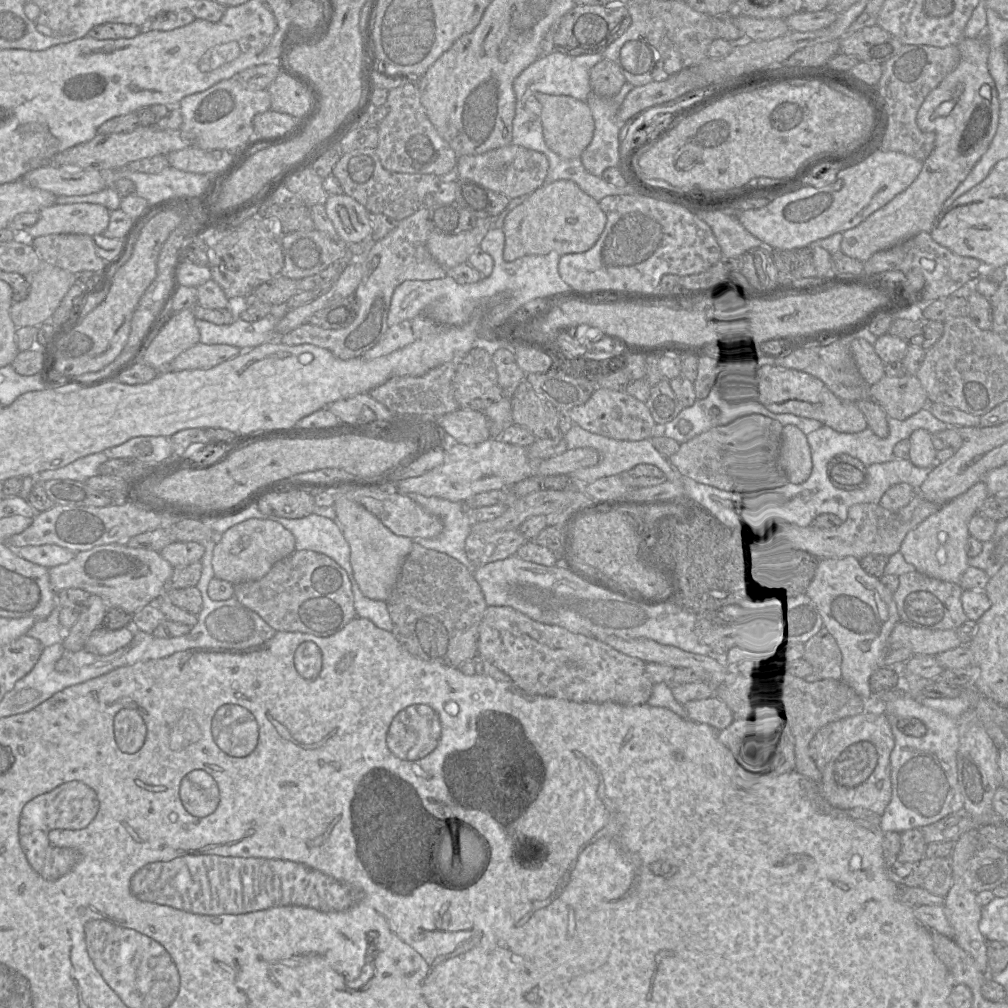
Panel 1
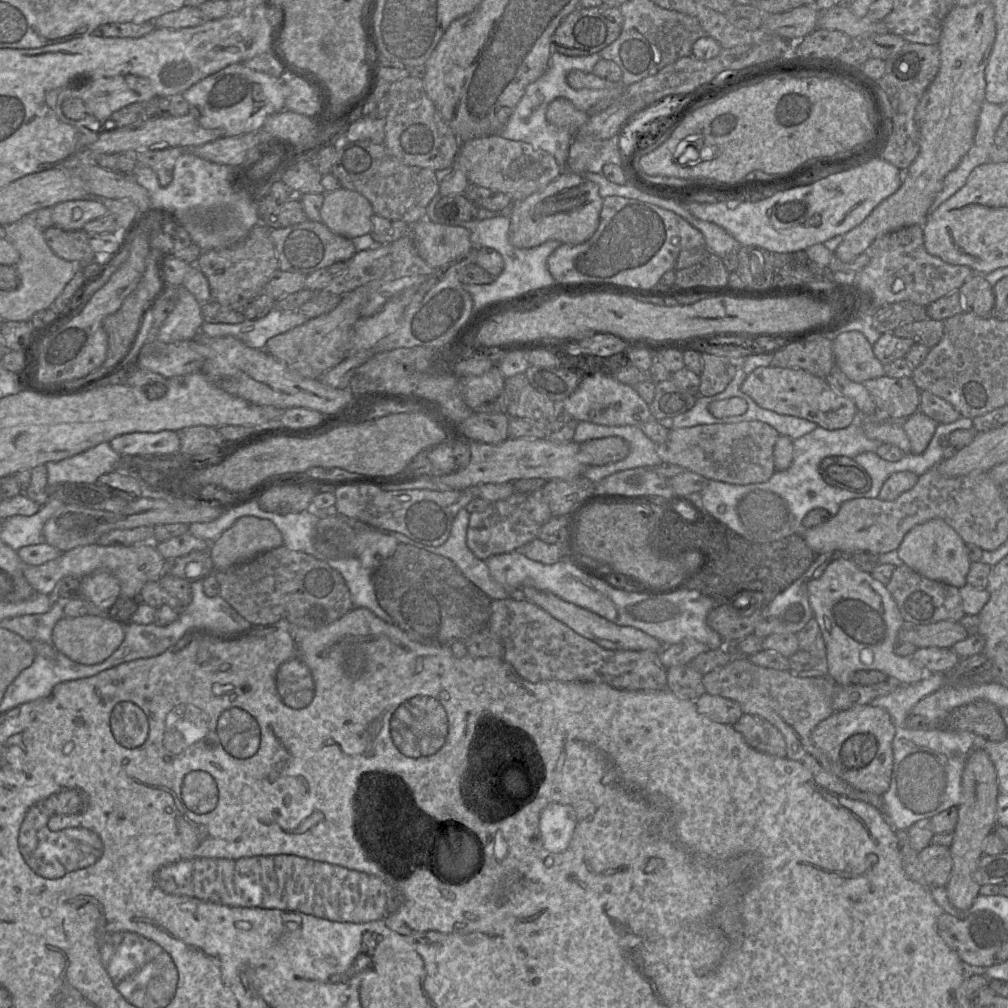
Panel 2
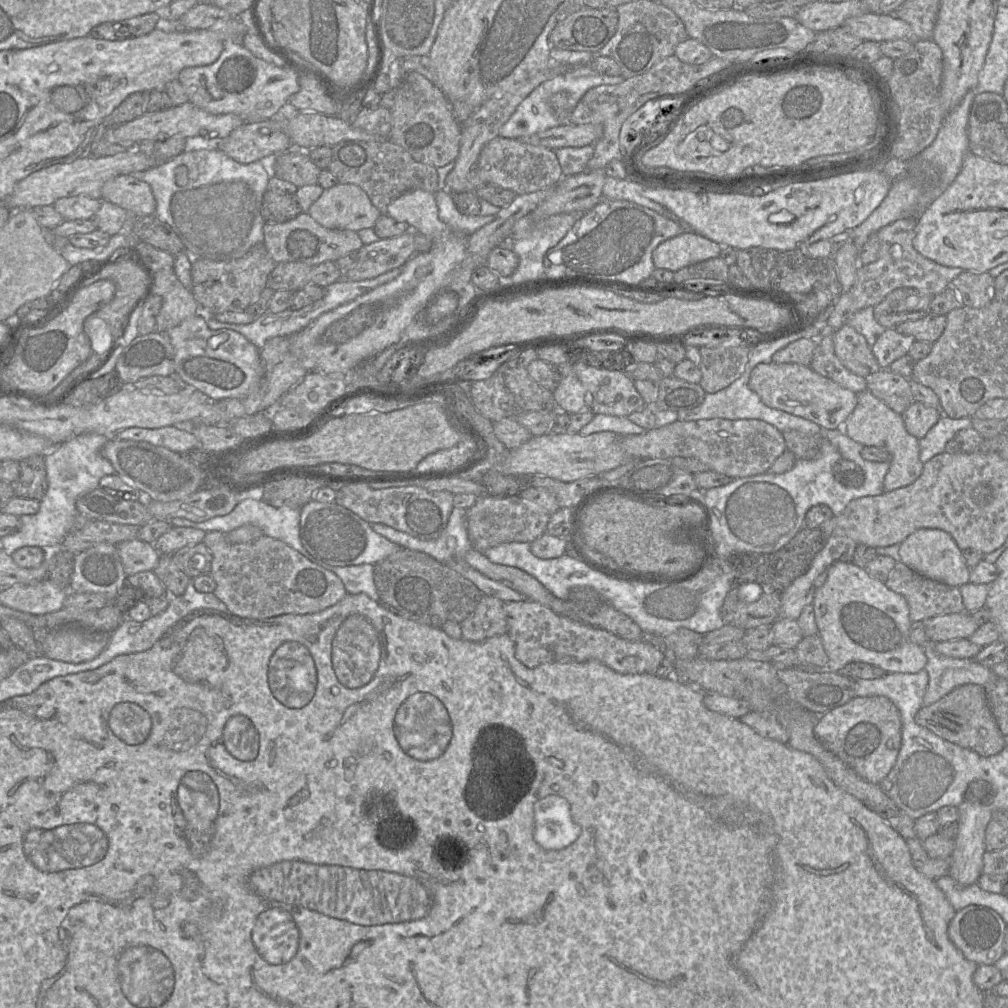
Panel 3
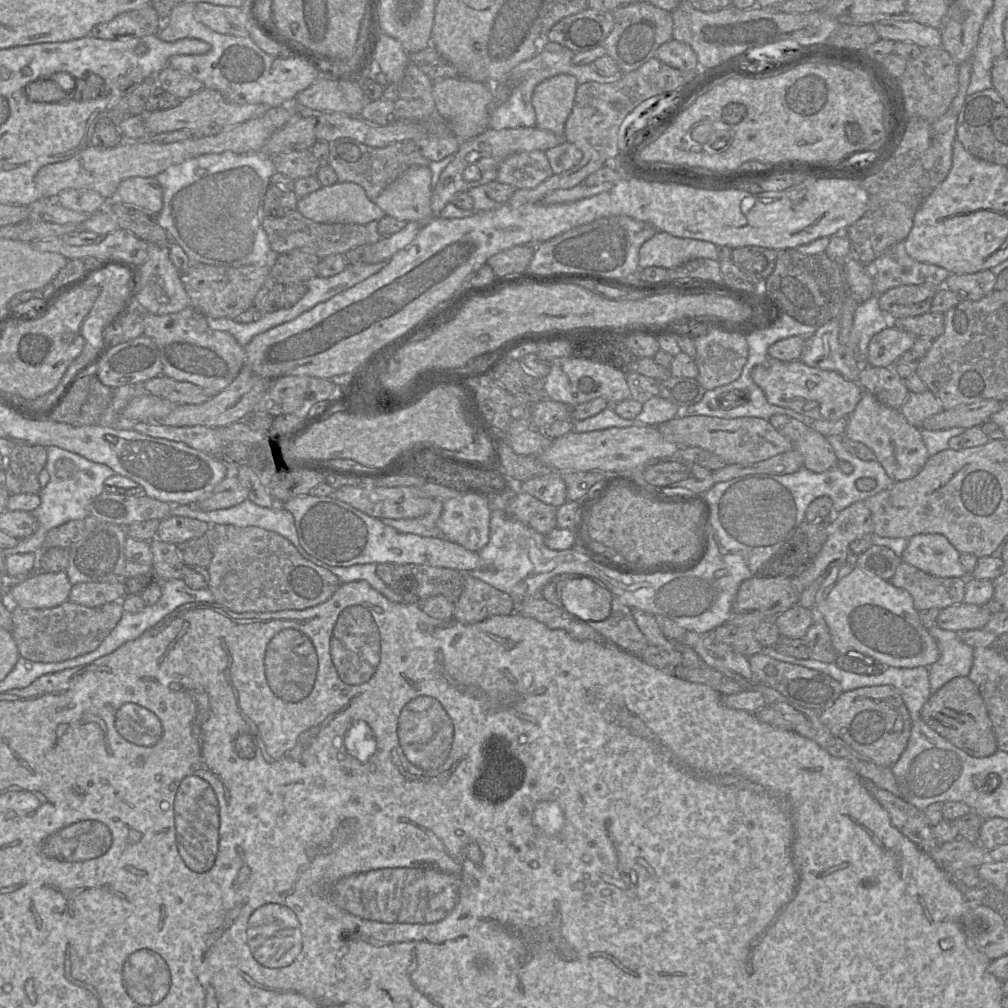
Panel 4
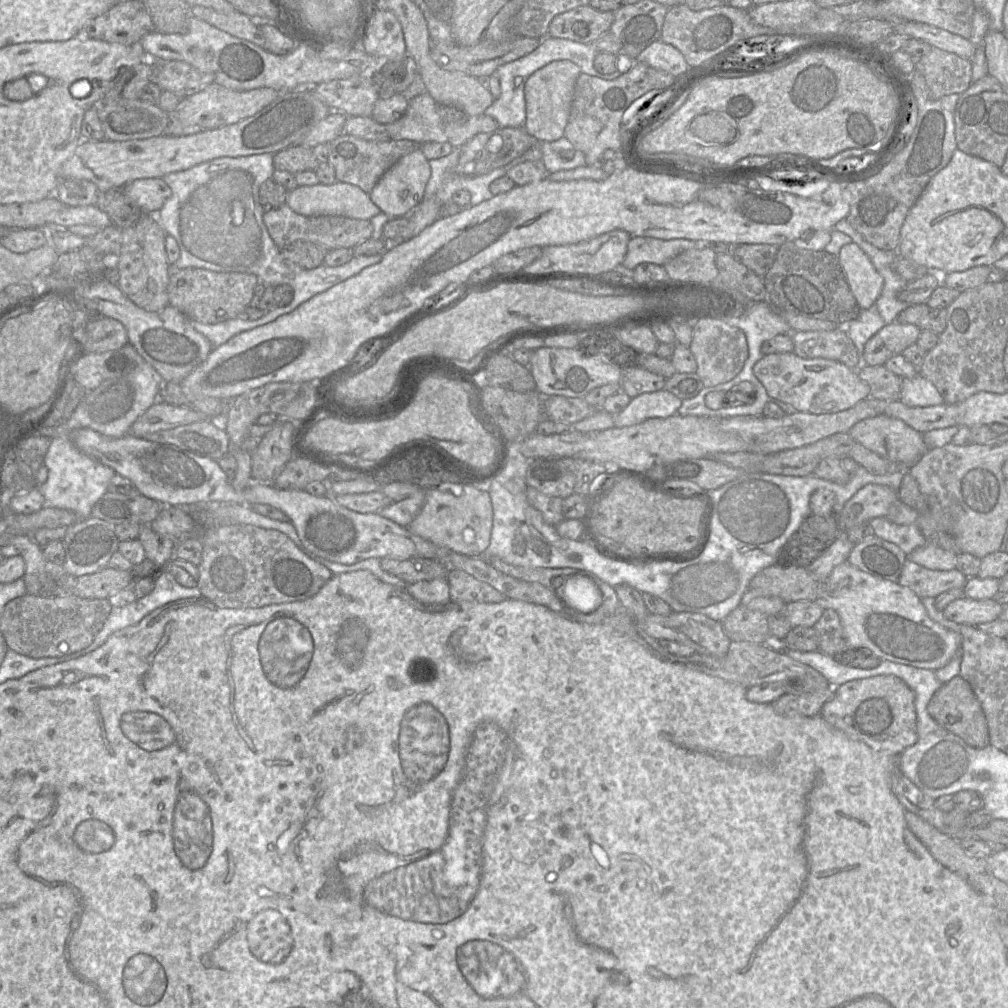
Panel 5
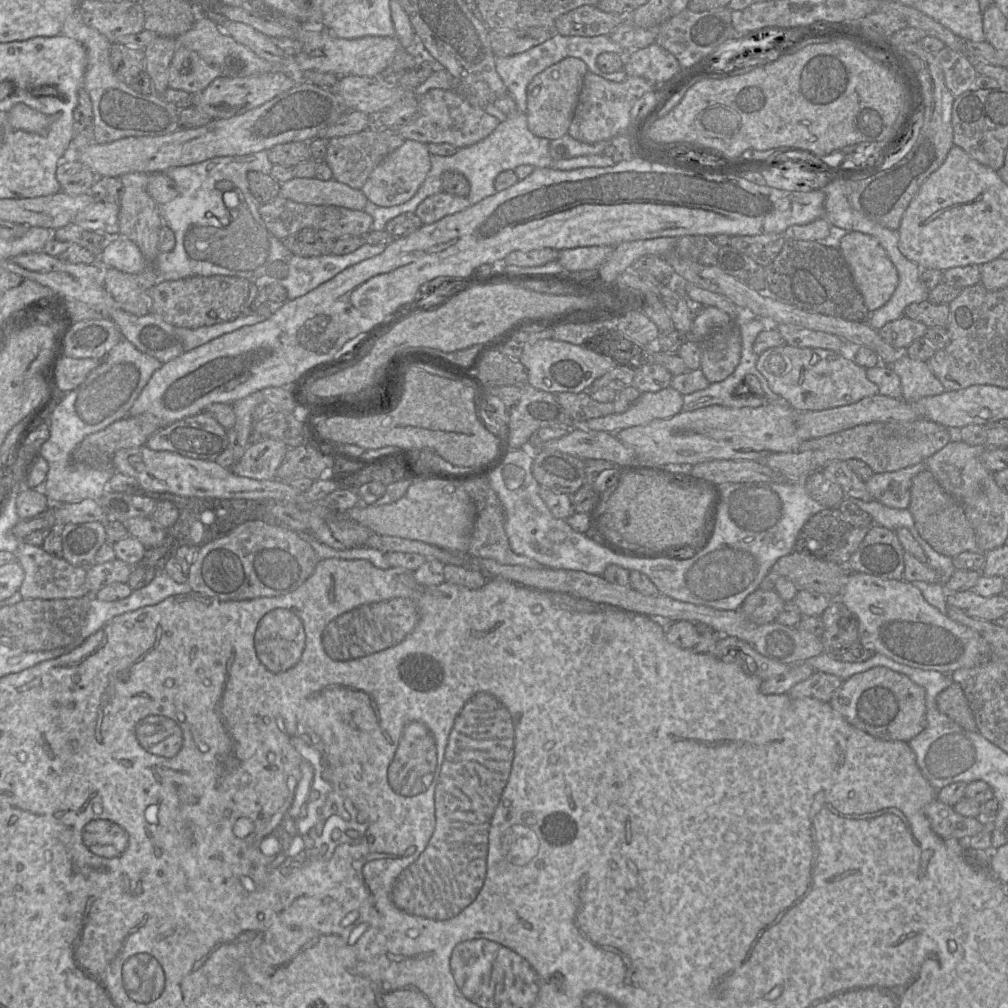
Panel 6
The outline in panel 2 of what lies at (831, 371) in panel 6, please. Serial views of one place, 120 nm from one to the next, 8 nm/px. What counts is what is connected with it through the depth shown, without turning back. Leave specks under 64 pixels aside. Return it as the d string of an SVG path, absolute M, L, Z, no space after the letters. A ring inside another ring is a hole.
M758 367L746 377L741 390L764 409L806 419L827 430L846 428L858 418L858 409L850 399L837 393L826 379L821 379L799 368Z

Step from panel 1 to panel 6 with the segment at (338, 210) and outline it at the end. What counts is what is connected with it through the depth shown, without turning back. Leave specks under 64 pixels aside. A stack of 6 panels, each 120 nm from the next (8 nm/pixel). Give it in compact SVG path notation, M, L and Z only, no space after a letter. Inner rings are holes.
M297 178L280 183L280 196L297 203L332 205L351 210L364 210L368 201L361 190L353 189L333 178L327 181Z

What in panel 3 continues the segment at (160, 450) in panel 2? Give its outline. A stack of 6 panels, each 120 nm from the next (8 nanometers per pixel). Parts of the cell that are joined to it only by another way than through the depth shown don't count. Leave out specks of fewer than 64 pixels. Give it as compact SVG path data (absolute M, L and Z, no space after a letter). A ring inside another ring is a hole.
M174 425L154 429L130 427L119 431L112 437L122 440L145 441L180 454L187 454L199 448L199 441L193 432L180 430Z

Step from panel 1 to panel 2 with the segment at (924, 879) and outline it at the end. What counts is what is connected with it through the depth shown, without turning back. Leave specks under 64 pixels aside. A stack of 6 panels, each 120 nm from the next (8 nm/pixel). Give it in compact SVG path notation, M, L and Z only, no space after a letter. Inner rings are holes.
M930 843L919 852L919 861L929 887L946 887L952 870L950 848Z

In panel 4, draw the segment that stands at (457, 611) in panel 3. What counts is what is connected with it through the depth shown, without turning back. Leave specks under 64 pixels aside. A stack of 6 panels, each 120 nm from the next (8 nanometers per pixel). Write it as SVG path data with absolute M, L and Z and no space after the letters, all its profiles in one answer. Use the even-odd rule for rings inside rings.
M380 563L376 573L402 597L403 603L418 604L435 595L443 595L455 603L465 583L459 570L429 565Z

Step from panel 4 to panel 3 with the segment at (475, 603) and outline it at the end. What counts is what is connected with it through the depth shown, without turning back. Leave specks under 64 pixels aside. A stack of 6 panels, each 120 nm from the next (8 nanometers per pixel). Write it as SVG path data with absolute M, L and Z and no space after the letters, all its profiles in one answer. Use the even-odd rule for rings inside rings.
M483 595L475 610L460 623L463 639L481 642L508 633L504 601Z

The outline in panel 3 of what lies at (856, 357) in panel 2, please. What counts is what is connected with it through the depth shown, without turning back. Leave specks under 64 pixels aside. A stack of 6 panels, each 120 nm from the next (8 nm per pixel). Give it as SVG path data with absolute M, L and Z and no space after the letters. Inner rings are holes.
M850 325L836 331L833 341L836 356L852 373L865 378L881 369L865 337Z

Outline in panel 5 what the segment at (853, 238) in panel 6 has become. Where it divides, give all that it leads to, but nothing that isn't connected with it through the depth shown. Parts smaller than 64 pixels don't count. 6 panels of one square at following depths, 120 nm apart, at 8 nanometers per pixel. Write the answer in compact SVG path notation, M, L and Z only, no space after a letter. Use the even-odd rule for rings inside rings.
M854 242L841 247L839 263L860 308L868 309L879 298L884 280L867 254Z

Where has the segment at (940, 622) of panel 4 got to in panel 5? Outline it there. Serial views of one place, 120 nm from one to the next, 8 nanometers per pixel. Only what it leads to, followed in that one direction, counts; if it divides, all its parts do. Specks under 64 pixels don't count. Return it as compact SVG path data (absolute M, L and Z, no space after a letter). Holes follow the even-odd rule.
M963 595L948 604L943 614L957 624L978 626L998 619L1003 608L993 599L973 600Z

